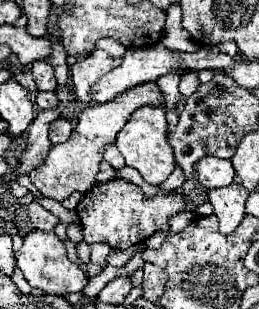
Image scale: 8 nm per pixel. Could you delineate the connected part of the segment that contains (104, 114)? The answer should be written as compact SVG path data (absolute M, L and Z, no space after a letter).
M149 82L149 84L141 84L123 92L119 100L85 108L78 115L78 124L71 132L71 140L65 144L53 144L47 154L47 160L43 160L39 168L33 168L29 172L29 180L35 184L35 188L43 196L57 200L57 202L63 202L75 190L79 192L91 190L95 186L95 174L99 172L99 162L103 160L103 146L115 142L117 132L125 126L125 122L137 108L161 106L161 104L163 104L163 98L161 98L157 84Z

